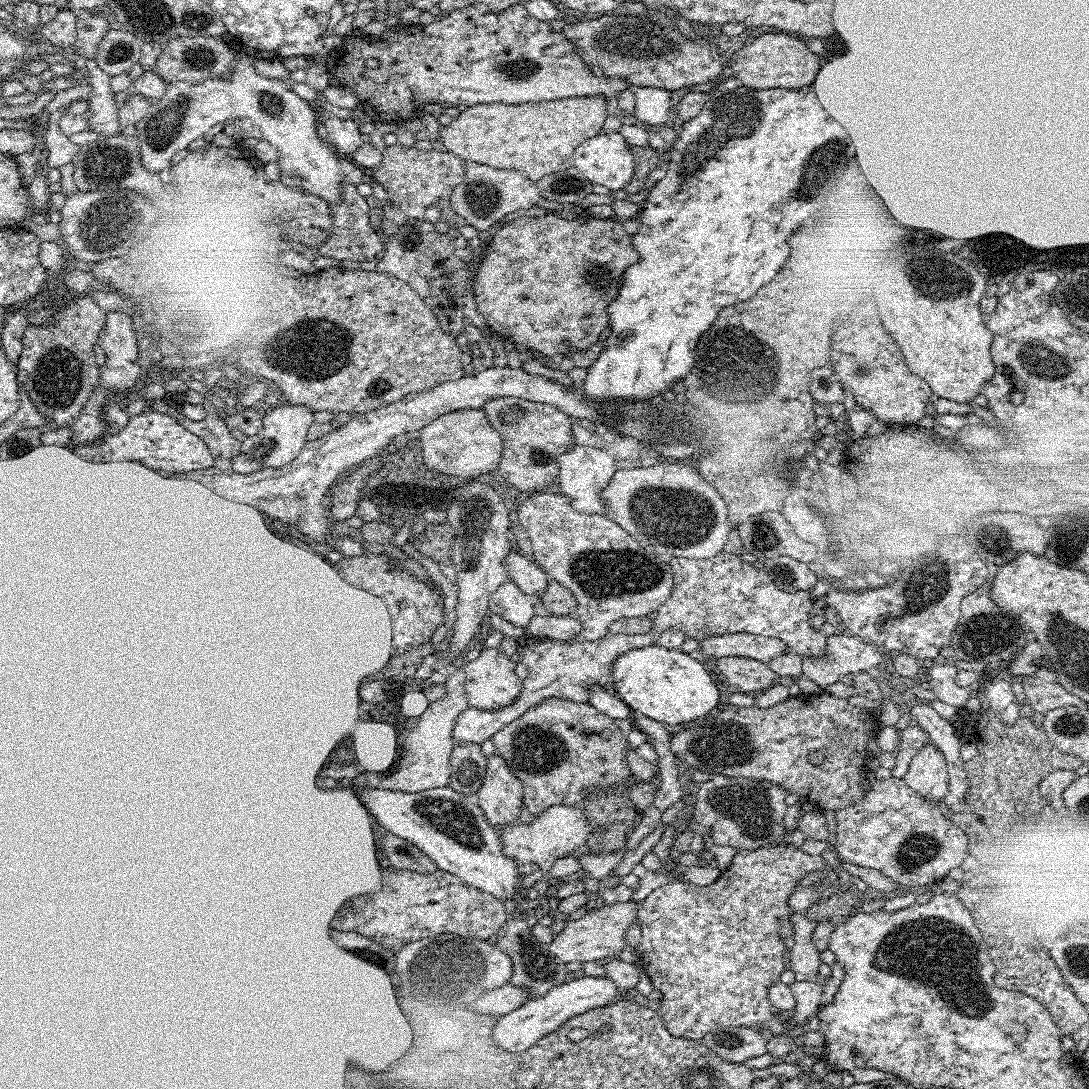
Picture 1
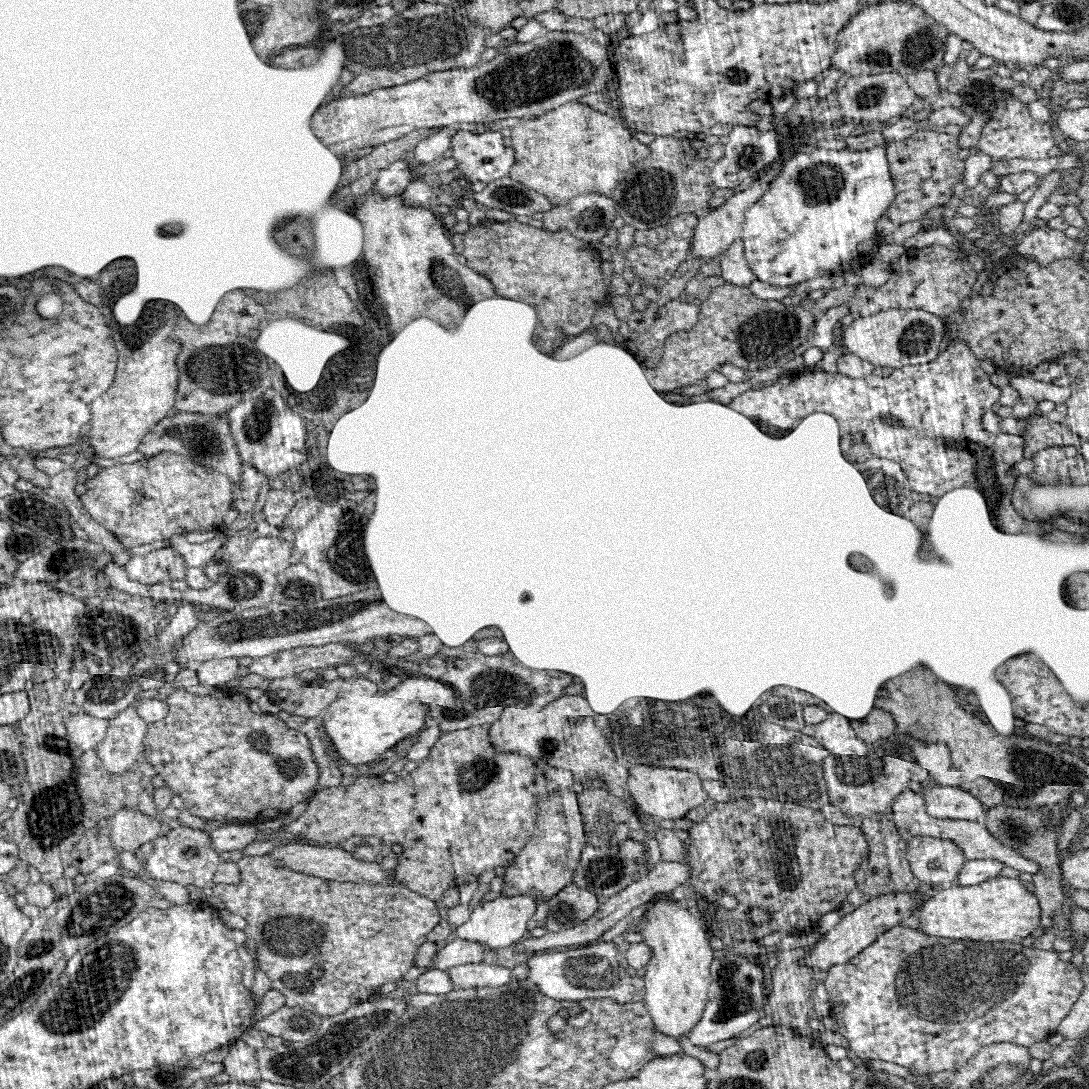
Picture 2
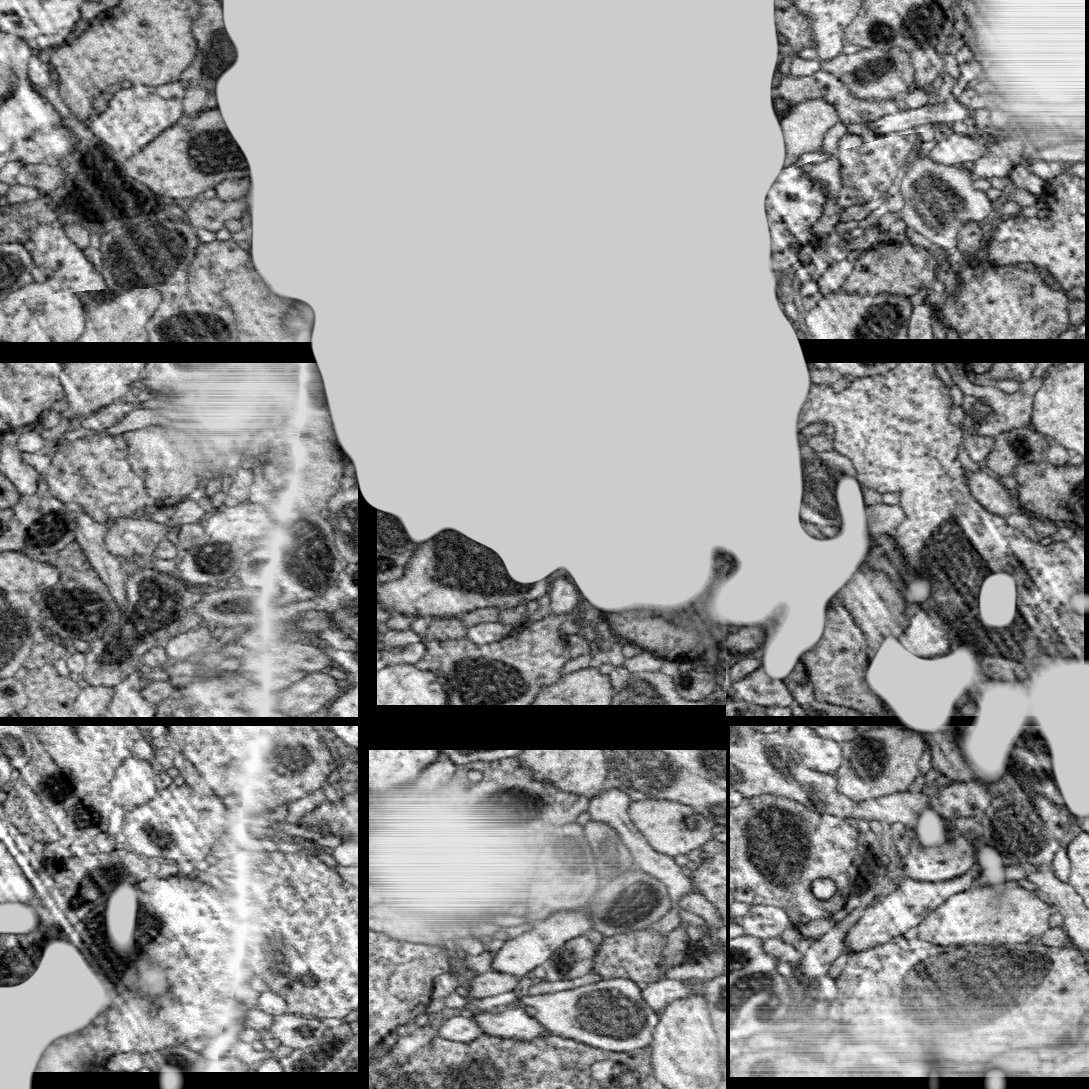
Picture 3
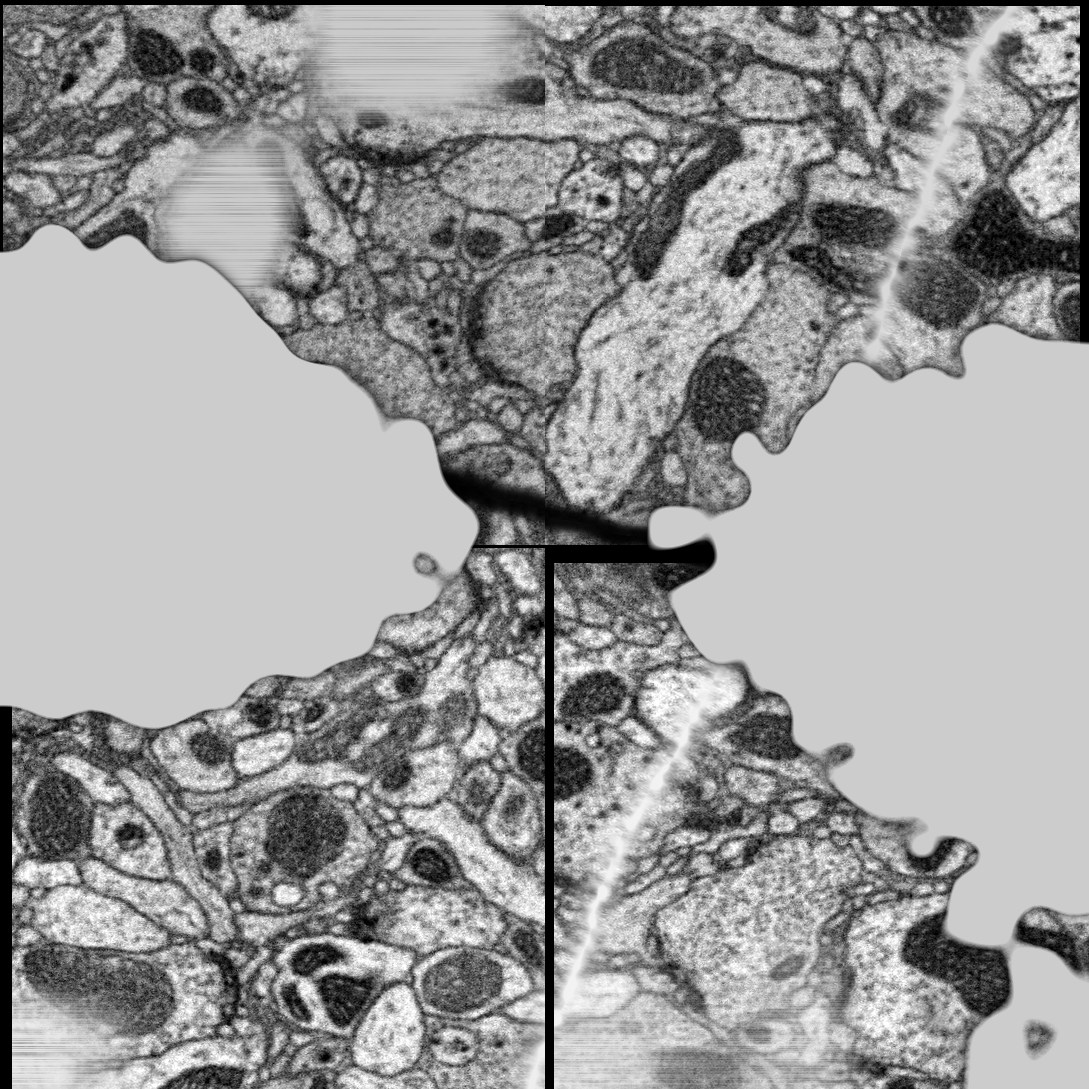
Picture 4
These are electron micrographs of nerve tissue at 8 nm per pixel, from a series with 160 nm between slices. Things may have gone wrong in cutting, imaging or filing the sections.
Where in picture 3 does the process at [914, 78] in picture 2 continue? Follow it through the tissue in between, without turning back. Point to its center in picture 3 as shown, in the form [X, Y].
[925, 63]

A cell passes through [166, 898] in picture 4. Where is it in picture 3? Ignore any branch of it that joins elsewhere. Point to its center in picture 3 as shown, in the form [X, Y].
[911, 901]

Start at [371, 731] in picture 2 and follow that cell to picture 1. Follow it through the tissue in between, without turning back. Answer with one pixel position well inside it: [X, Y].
[669, 685]

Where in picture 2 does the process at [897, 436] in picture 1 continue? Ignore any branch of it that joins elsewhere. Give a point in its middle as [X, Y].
[146, 502]

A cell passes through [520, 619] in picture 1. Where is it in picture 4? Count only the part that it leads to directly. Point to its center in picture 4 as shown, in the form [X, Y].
[520, 572]

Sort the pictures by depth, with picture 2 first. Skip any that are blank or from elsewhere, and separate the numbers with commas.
2, 3, 4, 1

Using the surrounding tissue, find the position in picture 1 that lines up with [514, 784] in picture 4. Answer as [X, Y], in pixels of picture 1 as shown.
[505, 783]

